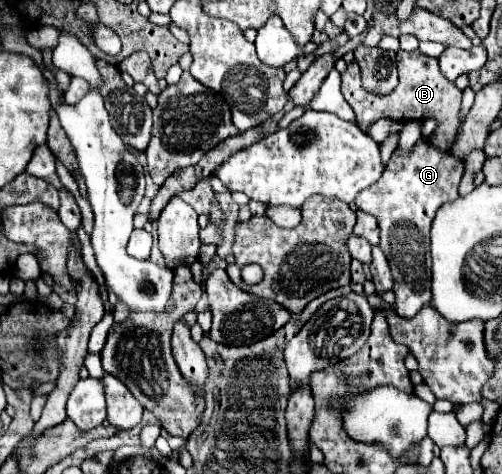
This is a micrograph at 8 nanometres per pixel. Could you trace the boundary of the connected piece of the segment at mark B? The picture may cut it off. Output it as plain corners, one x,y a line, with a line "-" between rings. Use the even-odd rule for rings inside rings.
418,49
416,51
398,51
396,65
398,65
398,79
400,79
398,87
390,95
380,97
380,95
368,93
362,87
358,63
356,61
348,63
346,71
342,73
342,95
350,103
350,107
354,109
358,125
362,129
366,129
378,119
394,119
394,121
436,119
438,127
436,127
430,143
436,145
438,149
448,151
454,137
456,137
456,129
458,129
458,111
460,111
460,99
462,99
460,89
442,77
442,73
438,71
436,57
428,57

